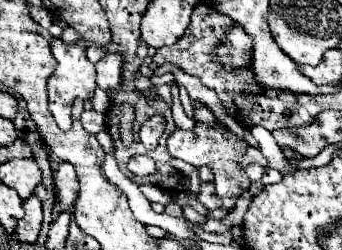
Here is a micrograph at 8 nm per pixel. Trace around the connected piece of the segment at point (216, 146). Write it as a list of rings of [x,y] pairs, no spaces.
[[[198,122],[192,130],[176,130],[174,134],[170,134],[168,138],[168,152],[172,158],[180,158],[192,166],[210,166],[214,172],[214,184],[216,184],[216,194],[222,200],[222,210],[232,210],[238,196],[248,190],[250,186],[250,178],[246,176],[246,172],[240,168],[240,160],[246,152],[248,144],[238,138],[236,134],[232,134],[230,130],[220,130],[220,128],[212,128],[208,124]]]

